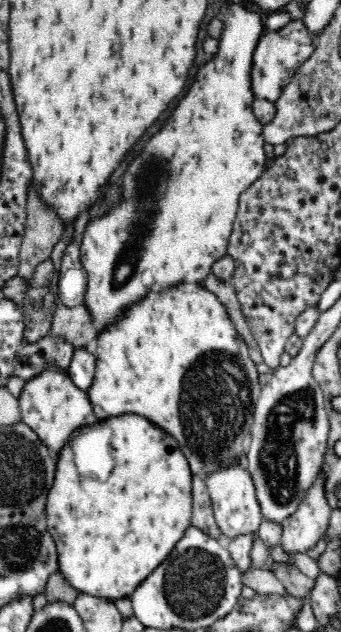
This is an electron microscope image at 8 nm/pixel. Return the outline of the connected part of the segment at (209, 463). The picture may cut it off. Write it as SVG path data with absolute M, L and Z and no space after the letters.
M186 279L176 281L171 285L164 285L158 291L152 290L152 292L148 292L148 296L144 296L138 302L128 305L110 324L100 329L90 347L95 354L96 364L95 375L87 393L89 399L92 401L94 411L96 411L96 416L99 419L127 412L136 412L136 414L146 416L154 424L158 424L164 430L168 430L170 434L174 434L178 438L180 446L186 448L184 454L190 460L190 468L193 476L204 476L218 467L230 466L231 462L236 459L245 458L242 455L242 442L244 442L244 438L248 436L248 433L251 432L254 405L261 393L263 384L258 380L257 364L252 361L246 341L244 341L242 335L236 330L228 309L222 304L217 294L210 292L200 282L192 282Z

